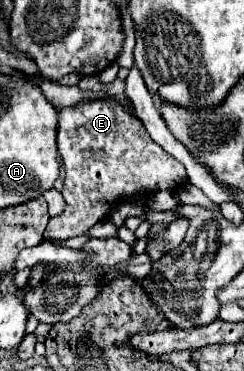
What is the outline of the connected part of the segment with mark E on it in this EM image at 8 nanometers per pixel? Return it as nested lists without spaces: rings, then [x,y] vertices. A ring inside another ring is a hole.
[[[101,98],[79,102],[59,112],[57,144],[65,164],[63,198],[67,208],[61,216],[49,220],[47,240],[81,236],[125,198],[137,192],[177,190],[187,180],[183,164],[155,144],[139,118],[127,114],[119,104],[117,98]]]

